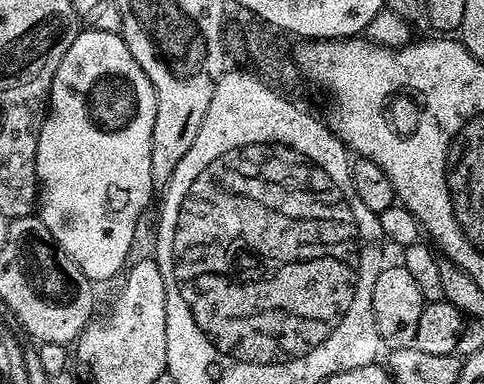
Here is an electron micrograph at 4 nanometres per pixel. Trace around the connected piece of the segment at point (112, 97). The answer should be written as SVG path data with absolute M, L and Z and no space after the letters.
M78 30L75 41L71 41L71 49L63 53L63 61L59 61L59 69L55 69L53 84L49 90L49 106L45 120L41 123L41 132L37 138L37 185L39 188L39 218L47 229L51 229L51 237L79 265L81 272L90 281L109 279L112 275L120 276L126 266L125 258L133 247L133 238L137 235L137 222L149 203L149 198L155 194L153 178L151 177L151 133L155 129L155 89L151 81L147 81L147 73L139 69L139 61L131 57L131 49L127 49L124 39L118 33L103 33L102 31Z

